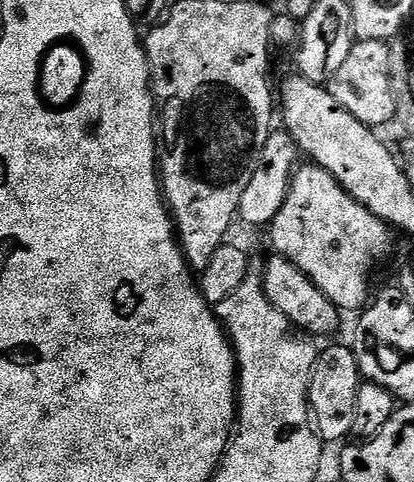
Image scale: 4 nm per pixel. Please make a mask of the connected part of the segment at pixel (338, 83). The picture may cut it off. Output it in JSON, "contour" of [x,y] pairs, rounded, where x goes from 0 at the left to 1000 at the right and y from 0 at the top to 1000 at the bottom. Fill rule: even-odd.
{"contour":[[[865,81],[841,116],[821,122],[809,147],[790,168],[800,203],[809,203],[809,212],[819,212],[819,220],[829,220],[829,228],[838,228],[860,249],[877,253],[886,263],[903,270],[918,268],[918,257],[935,255],[940,247],[947,251],[959,237],[947,174],[940,168],[937,108],[940,93],[928,83],[896,85]]]}

